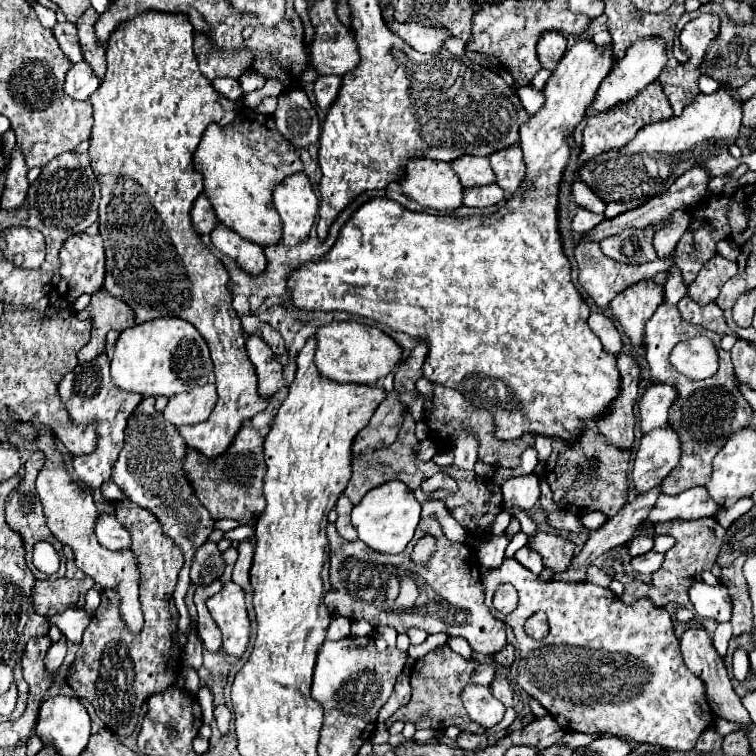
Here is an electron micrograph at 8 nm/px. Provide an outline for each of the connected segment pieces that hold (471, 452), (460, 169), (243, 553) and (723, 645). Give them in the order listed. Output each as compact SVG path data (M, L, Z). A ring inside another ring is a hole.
M463 431L461 435L455 437L451 447L453 447L453 453L455 453L453 465L461 471L471 473L475 469L475 463L477 463L477 439L471 433Z
M461 155L459 159L453 159L451 169L459 177L459 181L465 187L477 187L477 185L487 185L495 183L495 175L491 171L489 159L487 157L475 157L475 155Z
M245 539L237 545L237 551L239 551L239 557L237 557L235 567L233 567L233 581L239 587L243 587L245 591L251 591L249 569L251 569L251 563L253 563L253 543L249 539Z
M719 623L717 625L717 629L715 629L715 633L713 633L713 645L715 645L715 649L721 653L721 655L725 655L727 653L727 645L729 645L729 639L731 639L731 625L729 623Z

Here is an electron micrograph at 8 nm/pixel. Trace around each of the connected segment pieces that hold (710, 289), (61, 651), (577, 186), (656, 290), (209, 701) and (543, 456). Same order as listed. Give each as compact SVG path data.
M721 255L711 257L705 263L705 267L699 271L697 279L687 287L689 297L699 305L707 305L715 301L725 281L729 281L735 273L737 273L737 263L731 263Z
M61 637L59 641L55 641L49 651L47 651L47 657L45 657L45 667L47 671L57 671L65 659L65 653L67 653L67 639Z
M577 179L573 183L573 197L575 197L575 203L591 213L603 213L605 211L605 203L581 181Z
M641 281L619 293L609 307L631 345L639 347L645 341L645 325L661 303L663 287L653 281Z
M202 687L197 694L197 701L202 710L203 722L211 725L214 721L214 696L207 687Z
M535 435L535 449L539 451L539 461L541 461L543 465L547 463L547 459L549 459L549 455L551 455L551 443L553 443L553 439Z

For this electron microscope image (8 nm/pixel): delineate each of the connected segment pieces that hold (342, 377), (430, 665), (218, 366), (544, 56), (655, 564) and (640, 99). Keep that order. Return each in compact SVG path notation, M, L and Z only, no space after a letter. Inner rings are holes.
M331 321L315 331L315 365L321 375L337 383L373 385L393 371L403 359L401 347L383 331L357 321Z
M443 645L443 647L429 651L423 659L419 659L413 665L411 701L407 705L403 705L399 711L395 711L395 715L391 715L385 721L385 727L389 729L393 721L401 719L401 721L413 721L417 730L435 729L435 731L443 731L449 725L455 725L467 733L483 733L485 729L469 719L467 709L463 707L463 701L461 701L461 691L469 683L469 677L475 671L475 667L477 667L475 659L463 659L461 655L453 653L449 649L449 645Z
M145 11L117 25L107 41L107 73L99 89L89 97L93 105L89 157L101 185L99 235L105 241L107 257L103 287L133 307L135 323L157 317L183 317L197 327L211 349L219 401L205 423L177 427L177 431L189 447L213 459L229 447L245 419L251 419L267 407L267 401L257 393L257 375L245 353L243 327L231 307L231 293L227 291L229 273L209 249L203 249L201 237L189 217L195 199L203 191L203 177L193 169L193 151L209 123L227 125L237 113L237 103L219 95L211 81L199 71L193 55L193 39L193 27L183 13Z
M545 31L541 37L539 37L539 43L537 43L537 55L539 55L539 61L545 69L553 71L555 65L559 63L559 59L565 55L567 51L567 37L559 31Z
M643 553L643 555L637 555L631 559L631 565L637 573L645 573L645 575L651 575L653 571L657 571L663 563L663 553Z
M653 81L651 85L647 85L631 103L627 105L617 105L605 113L597 113L593 117L589 117L585 131L583 131L583 145L577 157L577 169L583 167L583 163L587 163L587 159L593 159L595 155L601 155L603 151L611 151L611 149L619 149L625 143L629 143L637 131L645 125L657 123L657 121L667 121L673 117L671 105L659 85L659 81Z

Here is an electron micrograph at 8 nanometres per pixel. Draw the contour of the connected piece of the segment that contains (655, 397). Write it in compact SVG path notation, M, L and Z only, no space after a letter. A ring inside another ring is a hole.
M651 385L639 401L641 415L641 433L647 435L655 427L667 425L667 411L677 397L677 391L671 385Z

